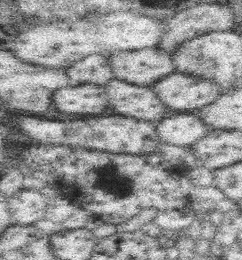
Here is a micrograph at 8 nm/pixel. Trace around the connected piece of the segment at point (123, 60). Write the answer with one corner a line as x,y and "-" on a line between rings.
159,47
112,52
106,59
111,78
134,86
151,87
176,71
169,53

